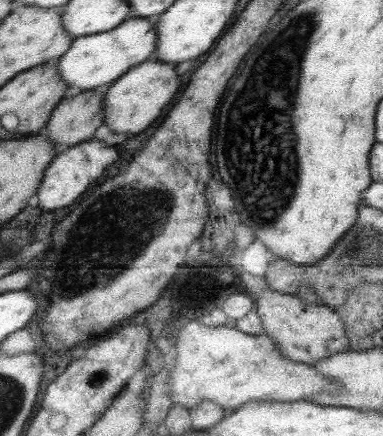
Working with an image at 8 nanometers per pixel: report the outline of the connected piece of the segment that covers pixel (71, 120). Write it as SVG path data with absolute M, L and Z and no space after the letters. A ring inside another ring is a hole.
M104 89L63 97L43 131L61 149L93 139L95 130L104 124L103 105Z

